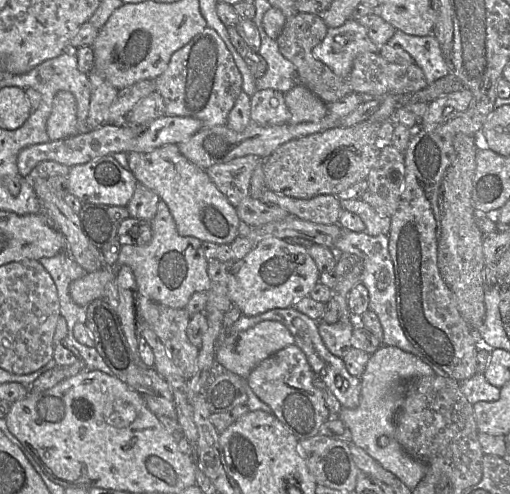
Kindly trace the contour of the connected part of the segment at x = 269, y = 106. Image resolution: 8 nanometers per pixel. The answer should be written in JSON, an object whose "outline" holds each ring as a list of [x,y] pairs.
{"outline":[[[273,89],[257,90],[250,97],[250,117],[253,123],[261,126],[288,123],[290,112],[284,93]]]}

